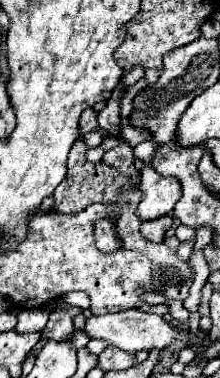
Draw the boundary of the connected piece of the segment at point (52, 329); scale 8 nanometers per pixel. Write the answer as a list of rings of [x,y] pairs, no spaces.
[[[72,307],[70,311],[52,311],[48,325],[40,333],[42,339],[46,339],[46,341],[52,341],[52,339],[64,341],[66,339],[68,341],[68,337],[74,333],[72,319],[76,313],[80,313],[78,307]]]

